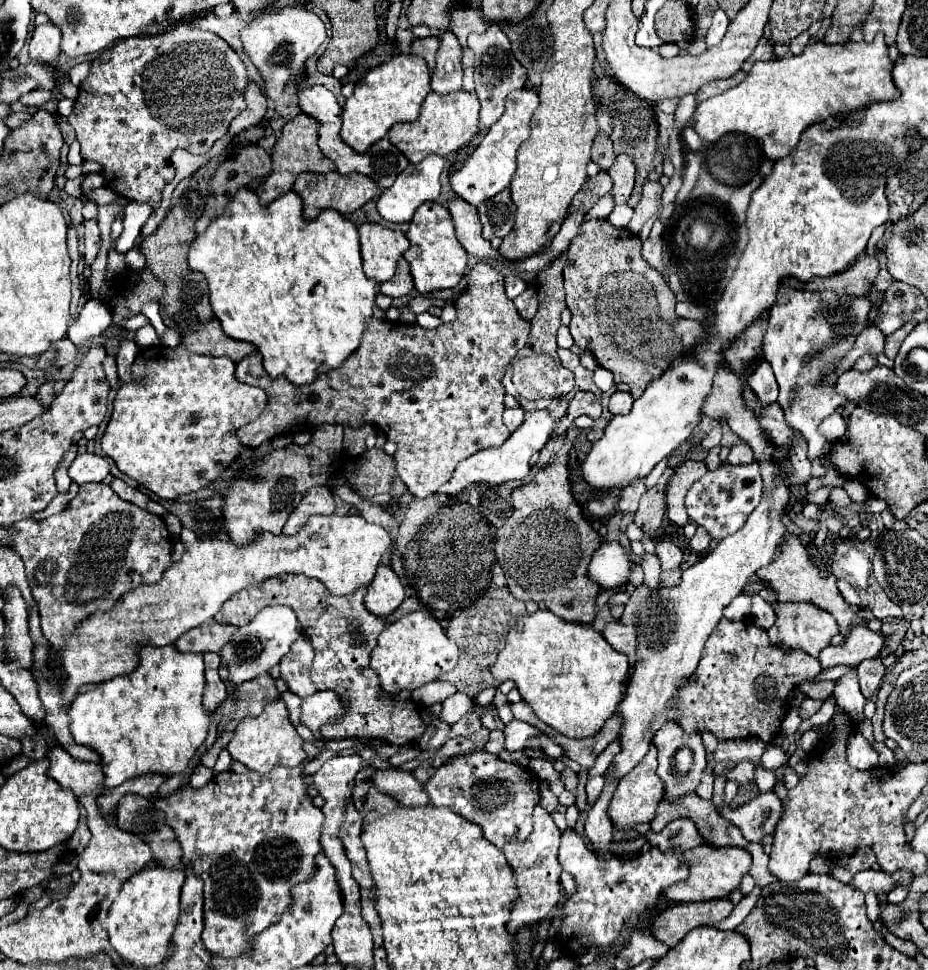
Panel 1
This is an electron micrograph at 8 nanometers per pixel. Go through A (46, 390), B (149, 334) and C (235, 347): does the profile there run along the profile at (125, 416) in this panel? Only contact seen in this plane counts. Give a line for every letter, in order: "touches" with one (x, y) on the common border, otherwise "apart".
A: apart
B: touches (150, 346)
C: touches (206, 354)

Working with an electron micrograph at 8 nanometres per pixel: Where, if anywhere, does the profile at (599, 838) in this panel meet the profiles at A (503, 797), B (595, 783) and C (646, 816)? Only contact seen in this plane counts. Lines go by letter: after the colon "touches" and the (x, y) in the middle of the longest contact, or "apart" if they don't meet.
A: apart
B: touches (600, 793)
C: touches (609, 805)

